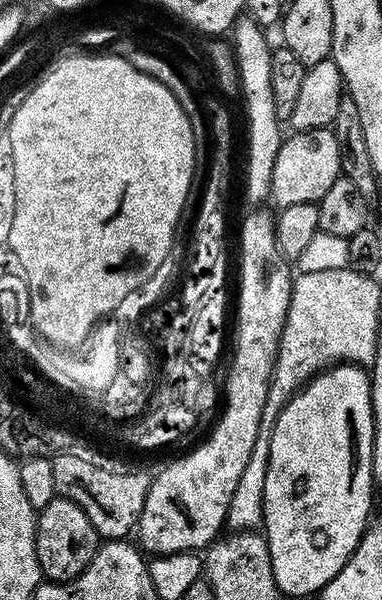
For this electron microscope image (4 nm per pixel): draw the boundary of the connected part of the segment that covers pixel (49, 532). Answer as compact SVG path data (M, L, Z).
M55 495L37 512L35 550L42 577L54 584L67 584L85 572L91 558L99 555L99 537L95 526L91 526L91 518L83 514L78 504L71 502L71 498Z

